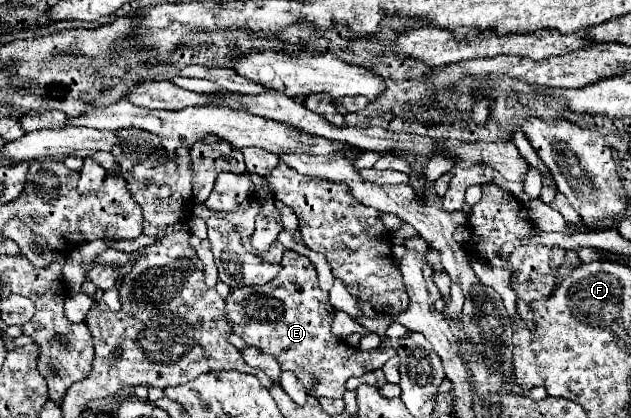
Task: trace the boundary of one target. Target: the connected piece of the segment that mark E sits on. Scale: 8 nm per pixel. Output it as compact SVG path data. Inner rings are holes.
M287 250L283 254L283 268L269 286L245 286L241 290L231 290L225 304L225 314L233 324L235 334L249 346L275 356L279 366L293 372L307 388L307 394L315 398L343 398L345 382L351 376L377 370L397 354L391 346L363 354L359 348L333 338L331 320L335 318L335 308L329 302L329 294L319 288L317 272L309 258L295 250Z

